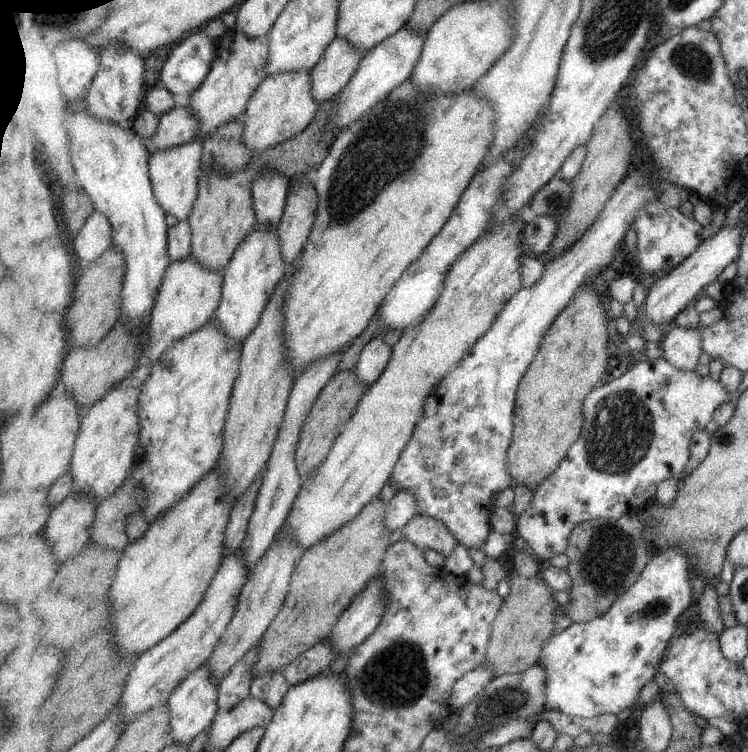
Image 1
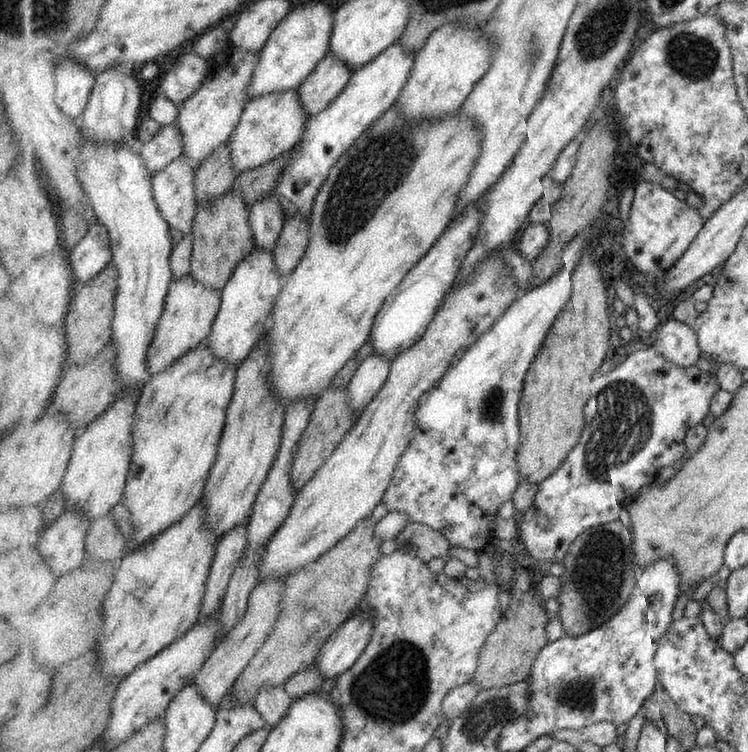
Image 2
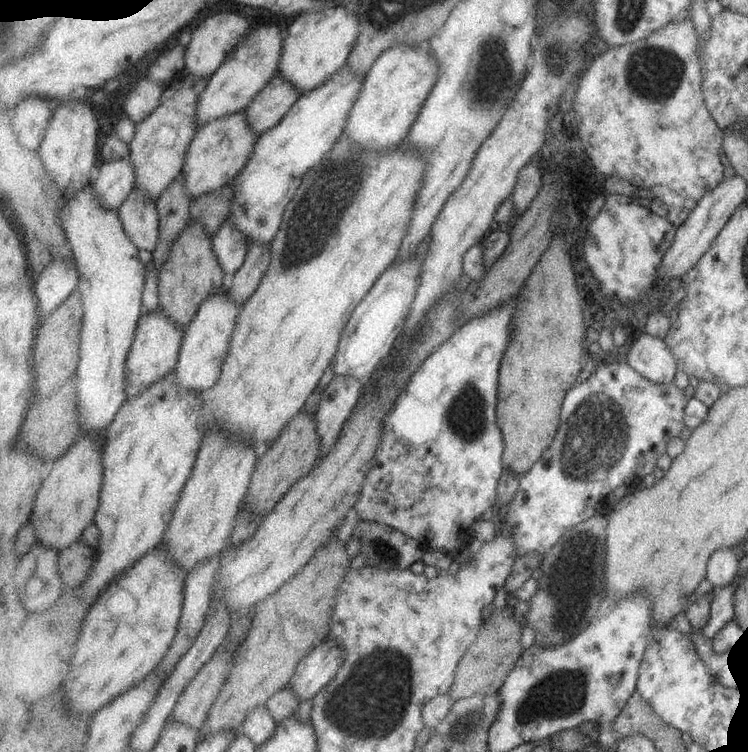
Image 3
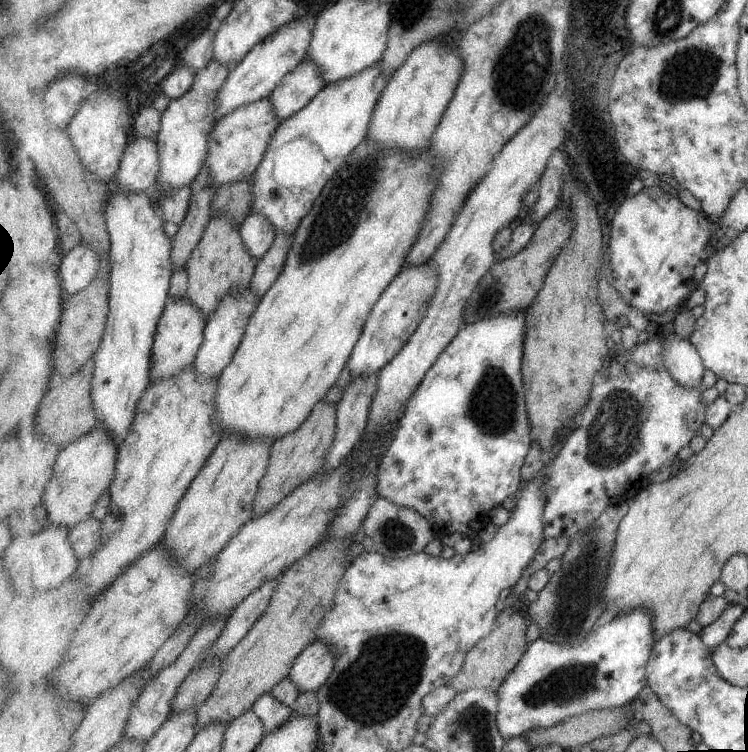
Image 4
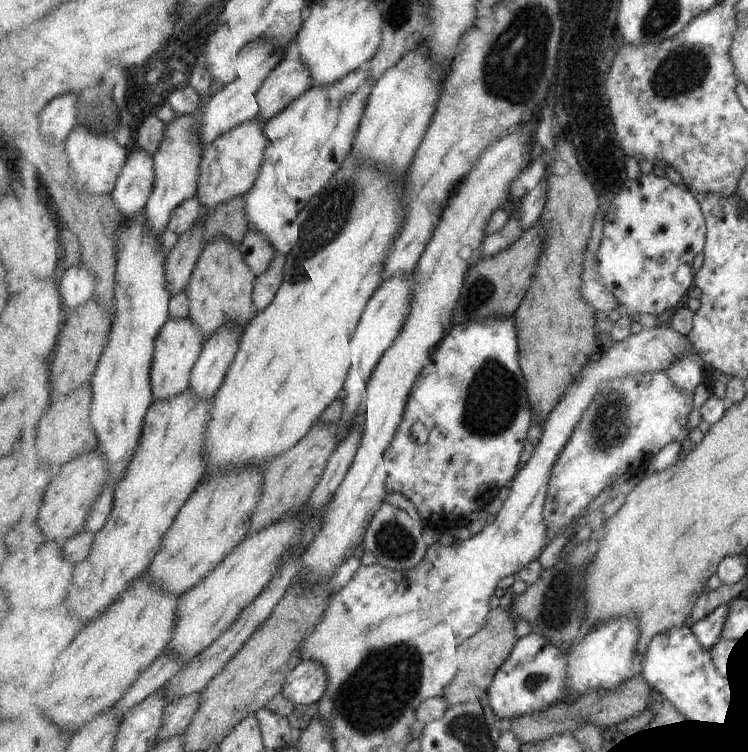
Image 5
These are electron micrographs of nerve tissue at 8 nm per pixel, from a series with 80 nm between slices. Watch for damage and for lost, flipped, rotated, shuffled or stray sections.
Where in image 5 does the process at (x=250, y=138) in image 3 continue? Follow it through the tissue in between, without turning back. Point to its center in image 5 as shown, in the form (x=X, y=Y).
(x=231, y=166)

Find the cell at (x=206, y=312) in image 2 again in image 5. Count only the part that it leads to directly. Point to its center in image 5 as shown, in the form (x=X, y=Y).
(x=180, y=345)

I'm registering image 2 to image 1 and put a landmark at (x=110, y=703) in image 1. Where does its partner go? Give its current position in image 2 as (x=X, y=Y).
(x=111, y=711)

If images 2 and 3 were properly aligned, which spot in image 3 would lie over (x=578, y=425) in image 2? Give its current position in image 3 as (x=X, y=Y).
(x=554, y=426)

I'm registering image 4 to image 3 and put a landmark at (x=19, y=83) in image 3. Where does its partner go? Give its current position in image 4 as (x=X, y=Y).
(x=57, y=52)

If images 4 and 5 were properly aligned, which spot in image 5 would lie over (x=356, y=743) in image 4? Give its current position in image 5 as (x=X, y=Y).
(x=359, y=751)

